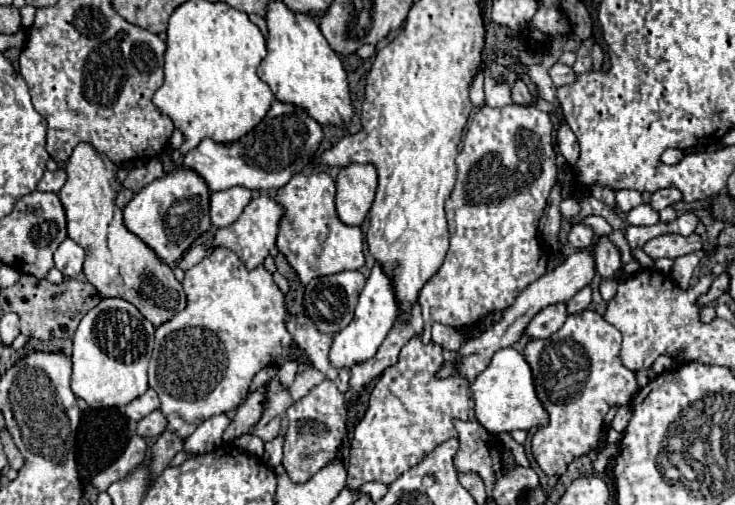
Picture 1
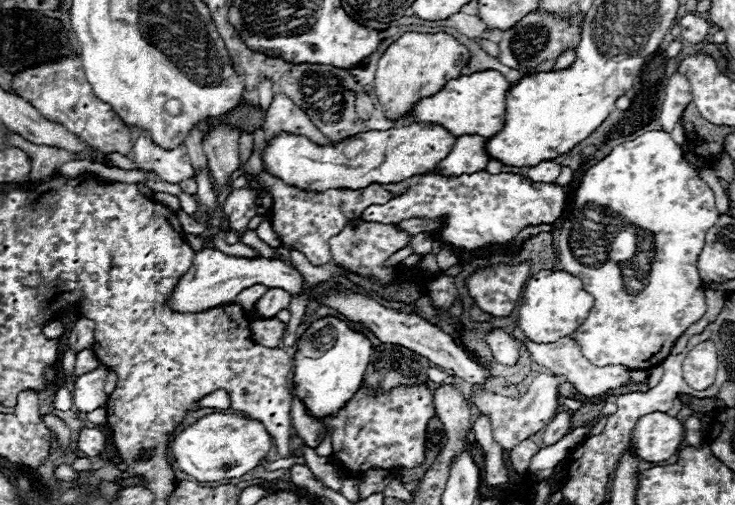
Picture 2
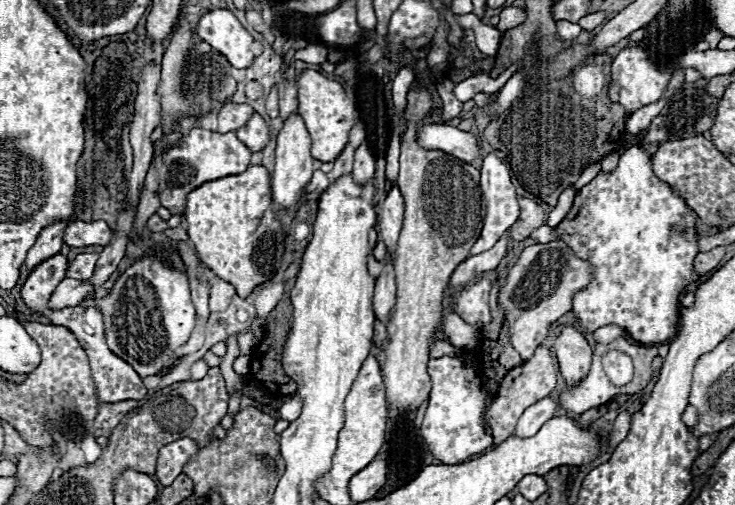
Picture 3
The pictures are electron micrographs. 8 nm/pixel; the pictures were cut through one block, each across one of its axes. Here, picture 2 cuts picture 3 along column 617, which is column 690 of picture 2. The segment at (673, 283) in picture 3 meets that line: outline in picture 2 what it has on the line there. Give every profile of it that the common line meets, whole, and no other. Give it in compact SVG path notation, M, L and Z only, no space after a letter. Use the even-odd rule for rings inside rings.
M654 130L654 132L646 132L646 134L638 136L632 142L624 142L624 144L616 146L612 150L612 154L608 154L604 160L600 160L598 164L588 168L586 174L582 176L582 182L580 182L576 194L574 194L574 206L572 208L570 208L568 218L562 224L562 230L560 230L560 236L558 236L560 264L566 272L580 278L582 284L584 284L584 290L594 296L594 308L590 310L584 324L578 326L578 330L572 336L580 342L582 352L586 354L586 358L590 358L596 366L622 364L630 370L636 370L636 368L648 370L652 366L658 366L670 354L676 338L682 336L684 330L690 324L698 322L706 314L706 300L704 300L702 282L700 282L696 264L698 264L698 256L700 256L702 246L704 246L706 232L718 222L718 212L716 212L716 206L714 206L712 190L706 186L706 182L702 182L702 178L696 174L696 170L692 166L688 166L688 162L684 160L684 152L674 144L670 134L666 134L662 130Z

